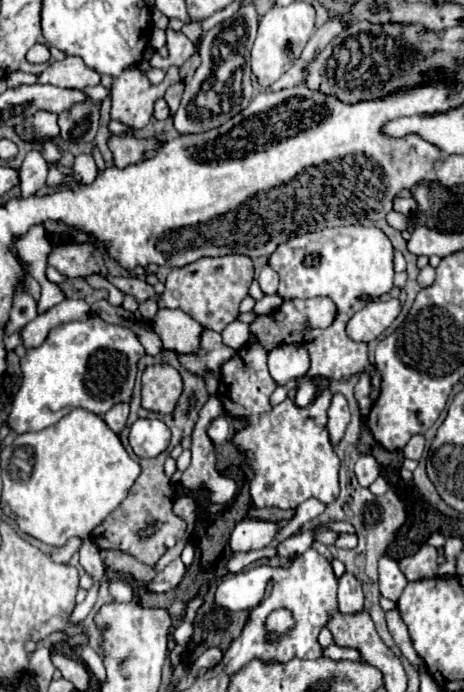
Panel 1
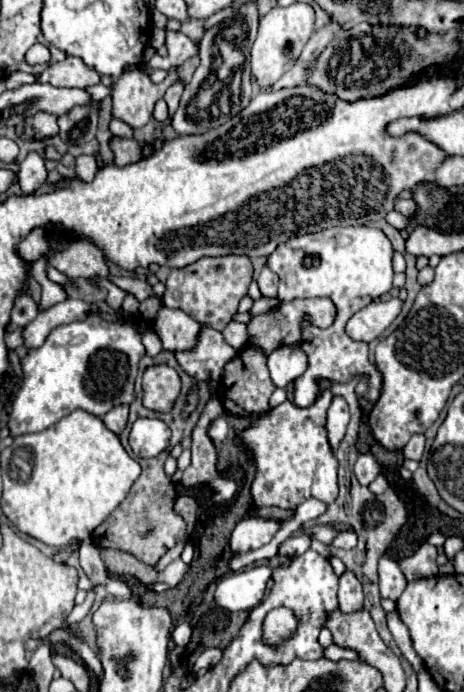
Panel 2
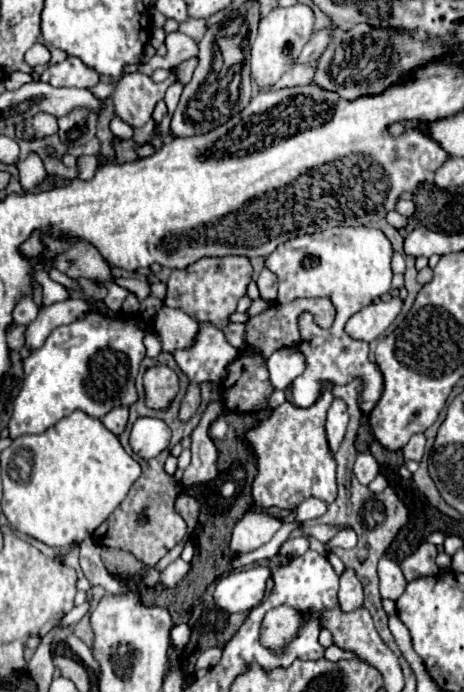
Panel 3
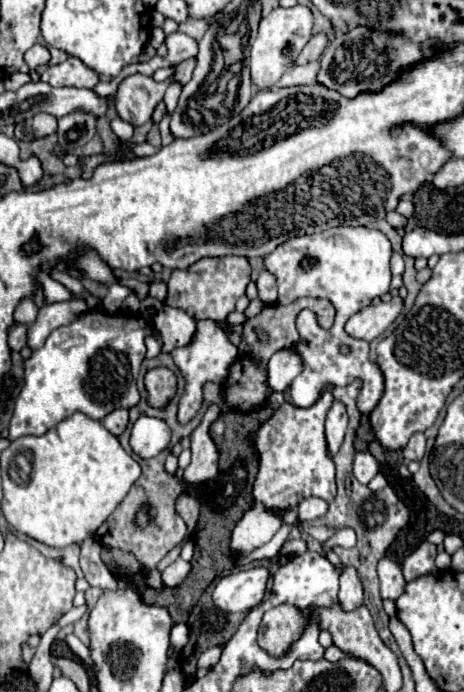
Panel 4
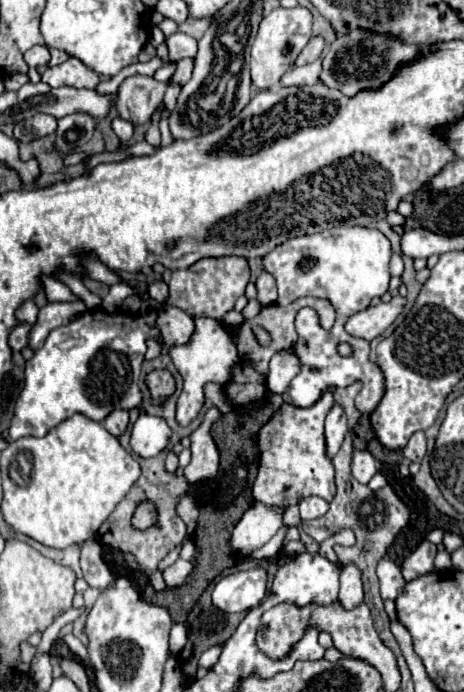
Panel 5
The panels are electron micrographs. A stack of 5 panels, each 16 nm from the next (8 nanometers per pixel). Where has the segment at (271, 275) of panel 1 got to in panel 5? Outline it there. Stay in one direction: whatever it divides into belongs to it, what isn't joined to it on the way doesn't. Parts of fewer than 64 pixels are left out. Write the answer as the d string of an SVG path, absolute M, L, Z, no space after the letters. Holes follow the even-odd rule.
M262 272L256 280L256 300L266 308L272 306L276 302L276 284L272 280L272 276L268 276L266 272Z

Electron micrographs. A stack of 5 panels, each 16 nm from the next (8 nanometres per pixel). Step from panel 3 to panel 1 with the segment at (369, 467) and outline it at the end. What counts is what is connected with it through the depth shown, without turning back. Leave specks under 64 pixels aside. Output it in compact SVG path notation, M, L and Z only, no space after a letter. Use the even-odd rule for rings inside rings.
M362 454L354 466L354 472L356 472L360 486L370 486L378 478L380 468L378 468L378 462L374 460L372 454Z

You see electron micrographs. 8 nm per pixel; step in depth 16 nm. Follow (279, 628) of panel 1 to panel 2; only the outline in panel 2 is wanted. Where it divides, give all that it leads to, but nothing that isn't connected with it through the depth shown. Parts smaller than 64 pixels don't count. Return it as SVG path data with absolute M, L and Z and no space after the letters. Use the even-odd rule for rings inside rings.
M274 608L264 618L264 644L276 648L296 632L296 616L290 608Z

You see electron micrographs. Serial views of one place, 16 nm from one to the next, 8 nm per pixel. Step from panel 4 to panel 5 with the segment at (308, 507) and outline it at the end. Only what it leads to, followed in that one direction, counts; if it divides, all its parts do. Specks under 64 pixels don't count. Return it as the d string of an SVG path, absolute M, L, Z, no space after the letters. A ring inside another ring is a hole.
M308 496L300 502L300 516L302 520L314 520L314 518L320 518L328 512L328 502L324 498L318 498L318 496Z

